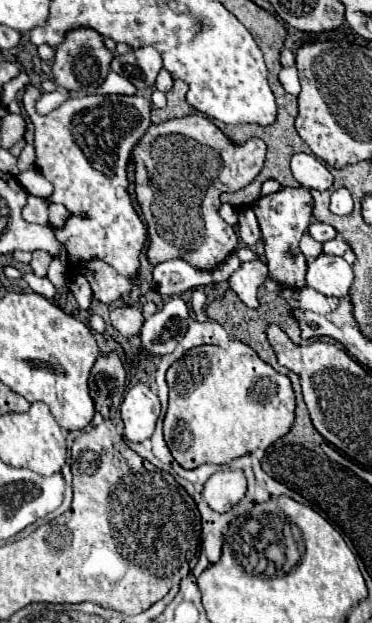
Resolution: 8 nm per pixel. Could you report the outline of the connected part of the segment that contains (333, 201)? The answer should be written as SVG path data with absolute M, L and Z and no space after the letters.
M346 188L337 189L333 191L333 195L330 198L329 209L336 215L348 215L352 212L354 202L350 192Z

